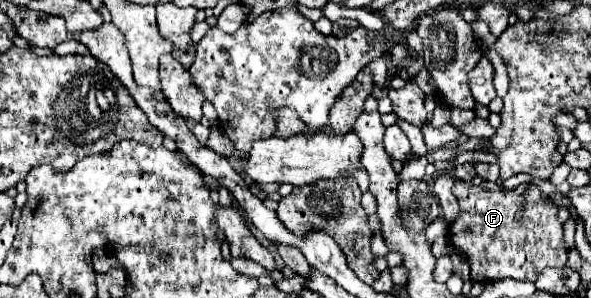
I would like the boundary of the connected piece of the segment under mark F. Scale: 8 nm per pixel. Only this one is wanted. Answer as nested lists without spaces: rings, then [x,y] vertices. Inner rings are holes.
[[[456,181],[452,187],[460,203],[460,215],[450,223],[450,241],[470,259],[472,281],[518,279],[536,281],[546,267],[564,267],[568,251],[562,241],[562,223],[556,217],[556,207],[540,197],[540,188],[522,183],[515,189],[505,189],[494,181],[472,185]]]

